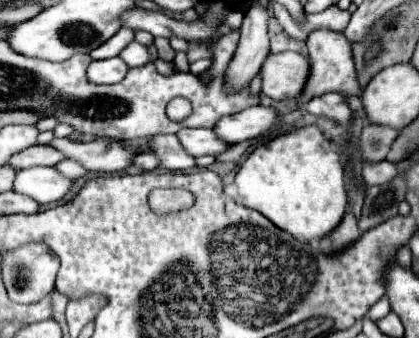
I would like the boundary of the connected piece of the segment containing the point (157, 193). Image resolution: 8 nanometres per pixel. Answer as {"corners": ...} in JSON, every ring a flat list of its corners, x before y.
{"corners":[[154,189,148,201,154,213,166,215,176,213,178,209,190,209,190,205,194,205,194,195,186,189]]}

